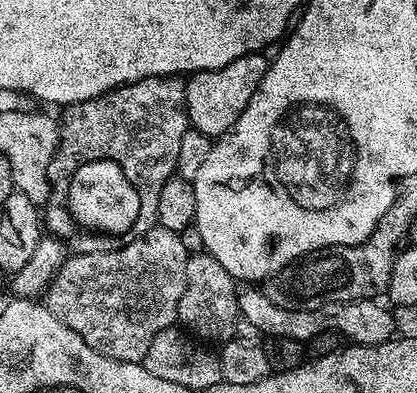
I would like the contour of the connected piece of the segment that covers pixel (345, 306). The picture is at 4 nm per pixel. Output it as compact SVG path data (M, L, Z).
M246 286L238 294L238 315L243 321L246 320L258 332L263 332L263 337L279 336L280 338L292 338L303 342L310 342L313 336L321 332L339 332L347 336L347 341L358 346L367 344L383 344L391 339L394 332L394 316L378 304L377 299L347 300L341 304L329 304L323 308L297 308L288 310L284 306L276 306L272 298L266 296L265 291L258 286Z

